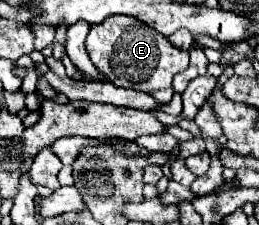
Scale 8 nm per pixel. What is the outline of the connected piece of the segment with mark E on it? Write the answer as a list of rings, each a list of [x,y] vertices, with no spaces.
[[[111,16],[99,26],[91,26],[85,42],[93,64],[107,76],[107,80],[119,88],[131,88],[151,94],[159,104],[167,104],[173,98],[171,80],[183,72],[189,62],[189,52],[175,48],[163,34],[155,34],[151,26],[143,26],[137,18]]]

